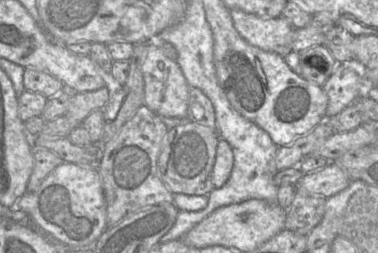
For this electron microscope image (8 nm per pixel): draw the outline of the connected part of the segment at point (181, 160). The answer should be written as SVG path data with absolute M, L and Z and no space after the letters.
M187 121L168 130L159 157L160 178L172 193L208 195L214 188L212 170L220 137L215 128Z

